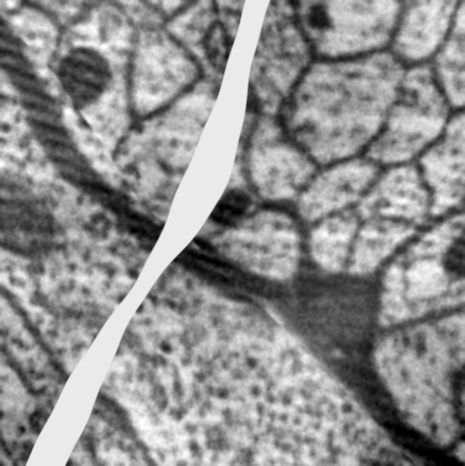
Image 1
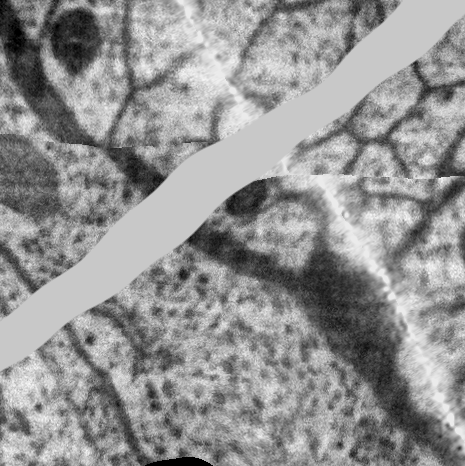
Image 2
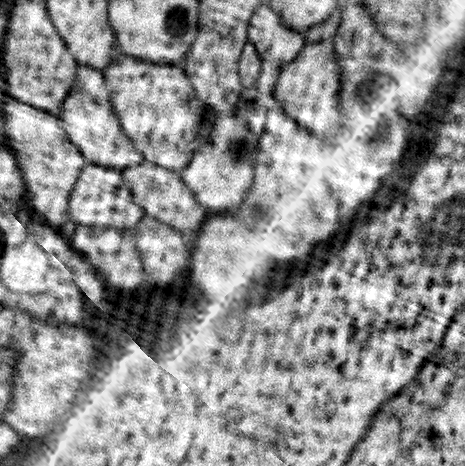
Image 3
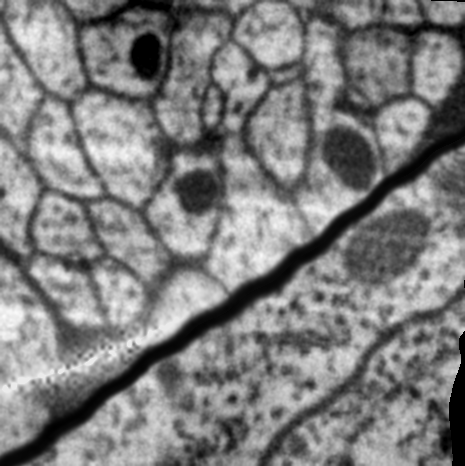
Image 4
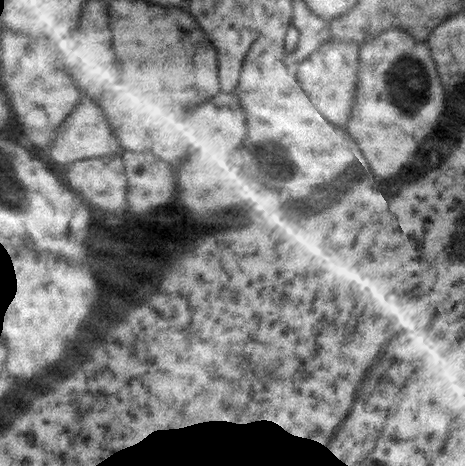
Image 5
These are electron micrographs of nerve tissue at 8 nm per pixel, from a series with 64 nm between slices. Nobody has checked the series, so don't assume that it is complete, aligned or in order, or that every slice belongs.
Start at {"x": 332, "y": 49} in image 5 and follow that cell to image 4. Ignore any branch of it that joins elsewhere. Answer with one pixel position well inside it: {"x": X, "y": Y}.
{"x": 278, "y": 134}

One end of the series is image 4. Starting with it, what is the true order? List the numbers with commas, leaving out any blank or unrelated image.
4, 3, 1, 2, 5

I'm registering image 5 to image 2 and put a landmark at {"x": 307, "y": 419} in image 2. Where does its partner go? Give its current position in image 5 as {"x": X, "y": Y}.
{"x": 184, "y": 367}

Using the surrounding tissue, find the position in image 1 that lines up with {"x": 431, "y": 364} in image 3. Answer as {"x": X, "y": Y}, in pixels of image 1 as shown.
{"x": 37, "y": 349}

